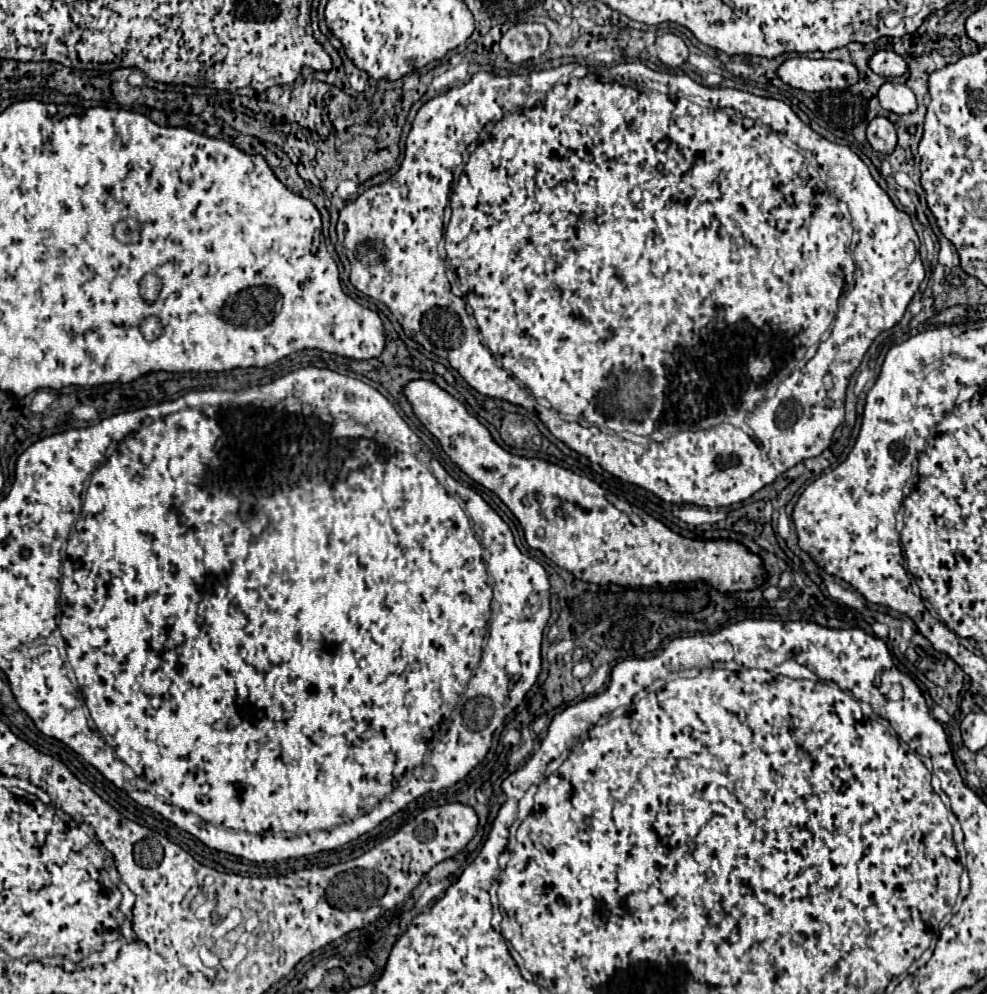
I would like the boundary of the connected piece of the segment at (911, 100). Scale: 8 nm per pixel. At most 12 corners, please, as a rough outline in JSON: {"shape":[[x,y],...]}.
{"shape":[[897,81],[881,85],[883,109],[907,115],[917,109],[915,93]]}

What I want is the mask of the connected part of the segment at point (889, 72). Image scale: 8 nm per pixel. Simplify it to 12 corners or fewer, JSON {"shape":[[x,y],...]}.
{"shape":[[879,51],[869,67],[897,79],[907,73],[907,63],[893,51]]}

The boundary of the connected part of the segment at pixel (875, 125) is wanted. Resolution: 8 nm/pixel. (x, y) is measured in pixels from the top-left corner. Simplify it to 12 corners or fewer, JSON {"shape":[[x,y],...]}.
{"shape":[[875,117],[867,141],[879,153],[893,153],[897,145],[893,123]]}

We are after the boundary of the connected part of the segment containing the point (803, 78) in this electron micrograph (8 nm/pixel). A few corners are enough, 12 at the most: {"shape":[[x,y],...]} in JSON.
{"shape":[[787,59],[777,75],[801,91],[845,89],[859,81],[853,63]]}

